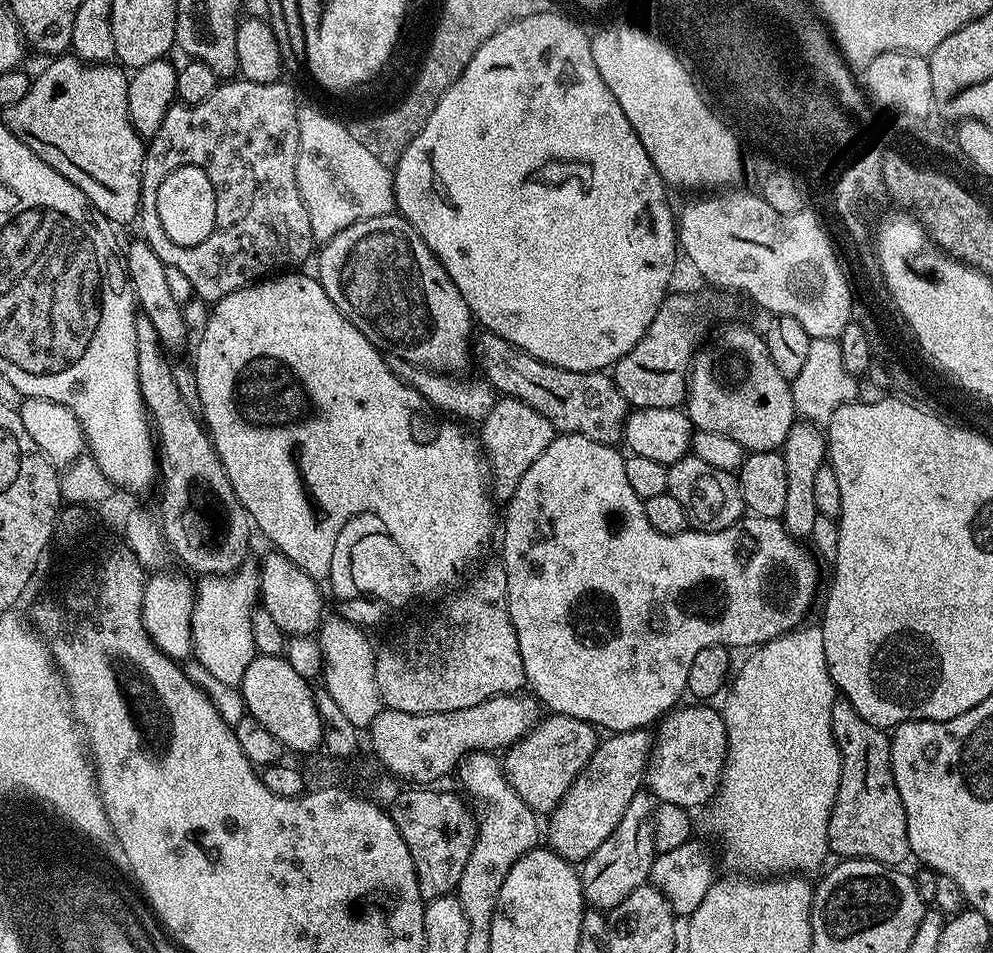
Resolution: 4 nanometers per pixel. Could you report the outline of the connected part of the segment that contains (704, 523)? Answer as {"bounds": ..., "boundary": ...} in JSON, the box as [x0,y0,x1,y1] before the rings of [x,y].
{"bounds":[667,454,746,532],"boundary":[[[691,454],[683,456],[678,462],[668,465],[667,492],[678,501],[678,506],[682,506],[689,525],[697,532],[726,530],[726,526],[734,526],[734,522],[741,520],[746,512],[739,479],[733,473],[726,470],[717,470],[715,466],[709,466],[708,463],[702,462],[702,458]]]}

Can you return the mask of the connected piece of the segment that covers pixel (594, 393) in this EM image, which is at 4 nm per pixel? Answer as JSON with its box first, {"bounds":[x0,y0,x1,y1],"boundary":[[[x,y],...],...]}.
{"bounds":[470,330,630,446],"boundary":[[[487,330],[481,331],[473,339],[470,356],[474,364],[480,367],[479,375],[500,396],[526,402],[526,406],[538,410],[538,414],[542,414],[542,418],[546,418],[546,422],[550,422],[557,433],[582,434],[594,442],[613,446],[621,443],[624,420],[630,405],[627,398],[616,389],[615,379],[611,375],[603,371],[571,372],[565,368],[555,368]]]}

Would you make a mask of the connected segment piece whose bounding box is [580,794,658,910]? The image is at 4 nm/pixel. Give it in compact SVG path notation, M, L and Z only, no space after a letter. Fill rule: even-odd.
M637 794L630 802L630 806L626 806L626 814L622 814L622 822L618 822L618 826L614 826L614 834L610 834L610 838L606 838L606 842L602 842L602 846L598 846L598 850L594 850L594 854L590 854L590 858L583 861L580 885L584 891L585 901L593 909L616 908L618 902L622 902L622 898L626 898L626 894L630 894L638 886L649 883L650 866L657 854L656 825L654 823L654 813L657 807L657 801L651 795Z

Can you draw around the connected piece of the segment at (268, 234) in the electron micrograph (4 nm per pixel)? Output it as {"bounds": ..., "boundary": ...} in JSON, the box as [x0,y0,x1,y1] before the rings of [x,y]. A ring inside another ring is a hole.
{"bounds":[140,78,314,306],"boundary":[[[228,78],[217,83],[214,94],[210,94],[197,104],[174,102],[170,110],[166,110],[166,118],[162,118],[162,126],[158,134],[154,134],[146,144],[144,165],[142,166],[142,194],[140,195],[140,216],[144,220],[142,239],[152,247],[154,254],[162,258],[162,262],[177,270],[182,270],[190,280],[194,293],[209,306],[216,304],[226,294],[247,284],[259,282],[281,270],[296,270],[300,263],[312,252],[314,241],[310,230],[310,214],[306,214],[306,206],[302,202],[302,194],[298,190],[296,167],[298,166],[298,114],[300,108],[296,104],[296,92],[285,82],[263,84],[250,82],[243,78]]]}

